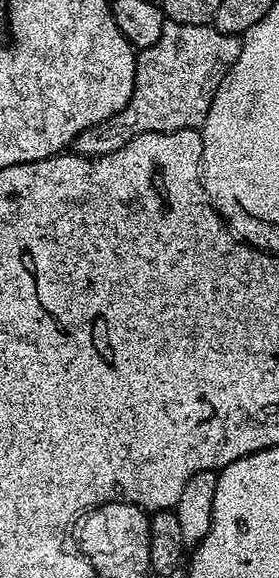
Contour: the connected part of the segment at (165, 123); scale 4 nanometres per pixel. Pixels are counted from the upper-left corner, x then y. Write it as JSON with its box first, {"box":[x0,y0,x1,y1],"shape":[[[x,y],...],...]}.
{"box":[73,20,241,157],"shape":[[[167,20],[160,39],[152,47],[137,54],[136,75],[132,95],[118,113],[104,123],[88,127],[74,140],[73,152],[84,157],[99,157],[120,151],[124,143],[145,133],[171,133],[181,129],[201,130],[208,107],[224,79],[240,55],[241,40],[233,33],[222,33],[209,25],[185,25]]]}

